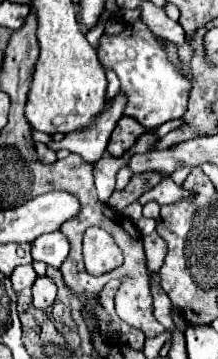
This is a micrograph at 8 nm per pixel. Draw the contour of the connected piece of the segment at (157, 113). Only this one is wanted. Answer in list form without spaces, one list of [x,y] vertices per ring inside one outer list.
[[[137,19],[127,23],[125,31],[115,37],[103,35],[97,55],[103,67],[111,67],[121,81],[121,91],[127,95],[125,115],[137,119],[147,129],[153,129],[165,121],[179,119],[185,113],[189,81],[181,77],[165,59],[163,39],[155,37],[143,21]]]

